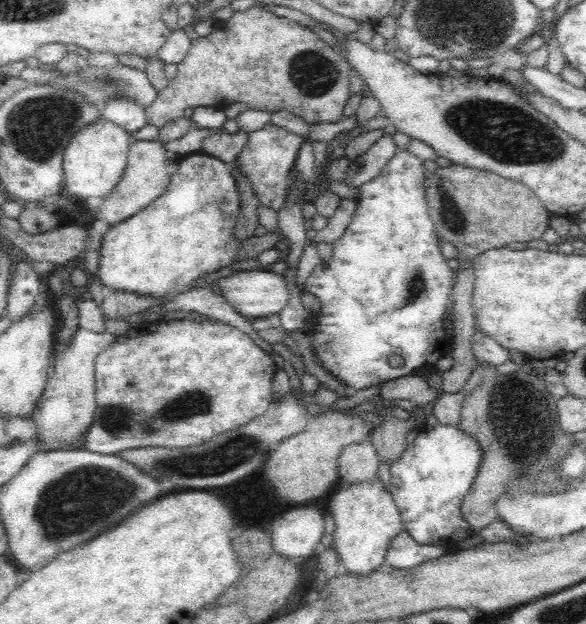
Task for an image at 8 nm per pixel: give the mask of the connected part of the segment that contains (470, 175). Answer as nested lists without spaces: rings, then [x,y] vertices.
[[[450,165],[428,173],[424,187],[436,233],[472,261],[488,249],[508,247],[516,241],[530,243],[542,239],[542,233],[550,227],[552,213],[542,205],[538,195],[520,181],[462,165]]]

